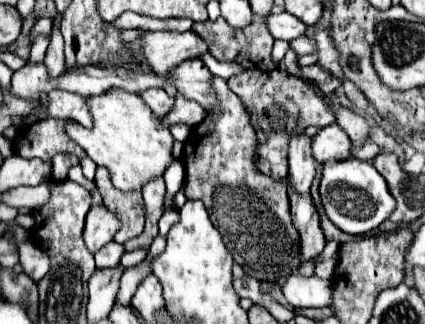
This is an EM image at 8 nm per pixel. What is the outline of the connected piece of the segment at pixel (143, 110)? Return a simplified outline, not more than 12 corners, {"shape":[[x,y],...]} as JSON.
{"shape":[[140,95],[86,97],[92,127],[64,133],[110,171],[142,189],[174,159],[170,131]]}

